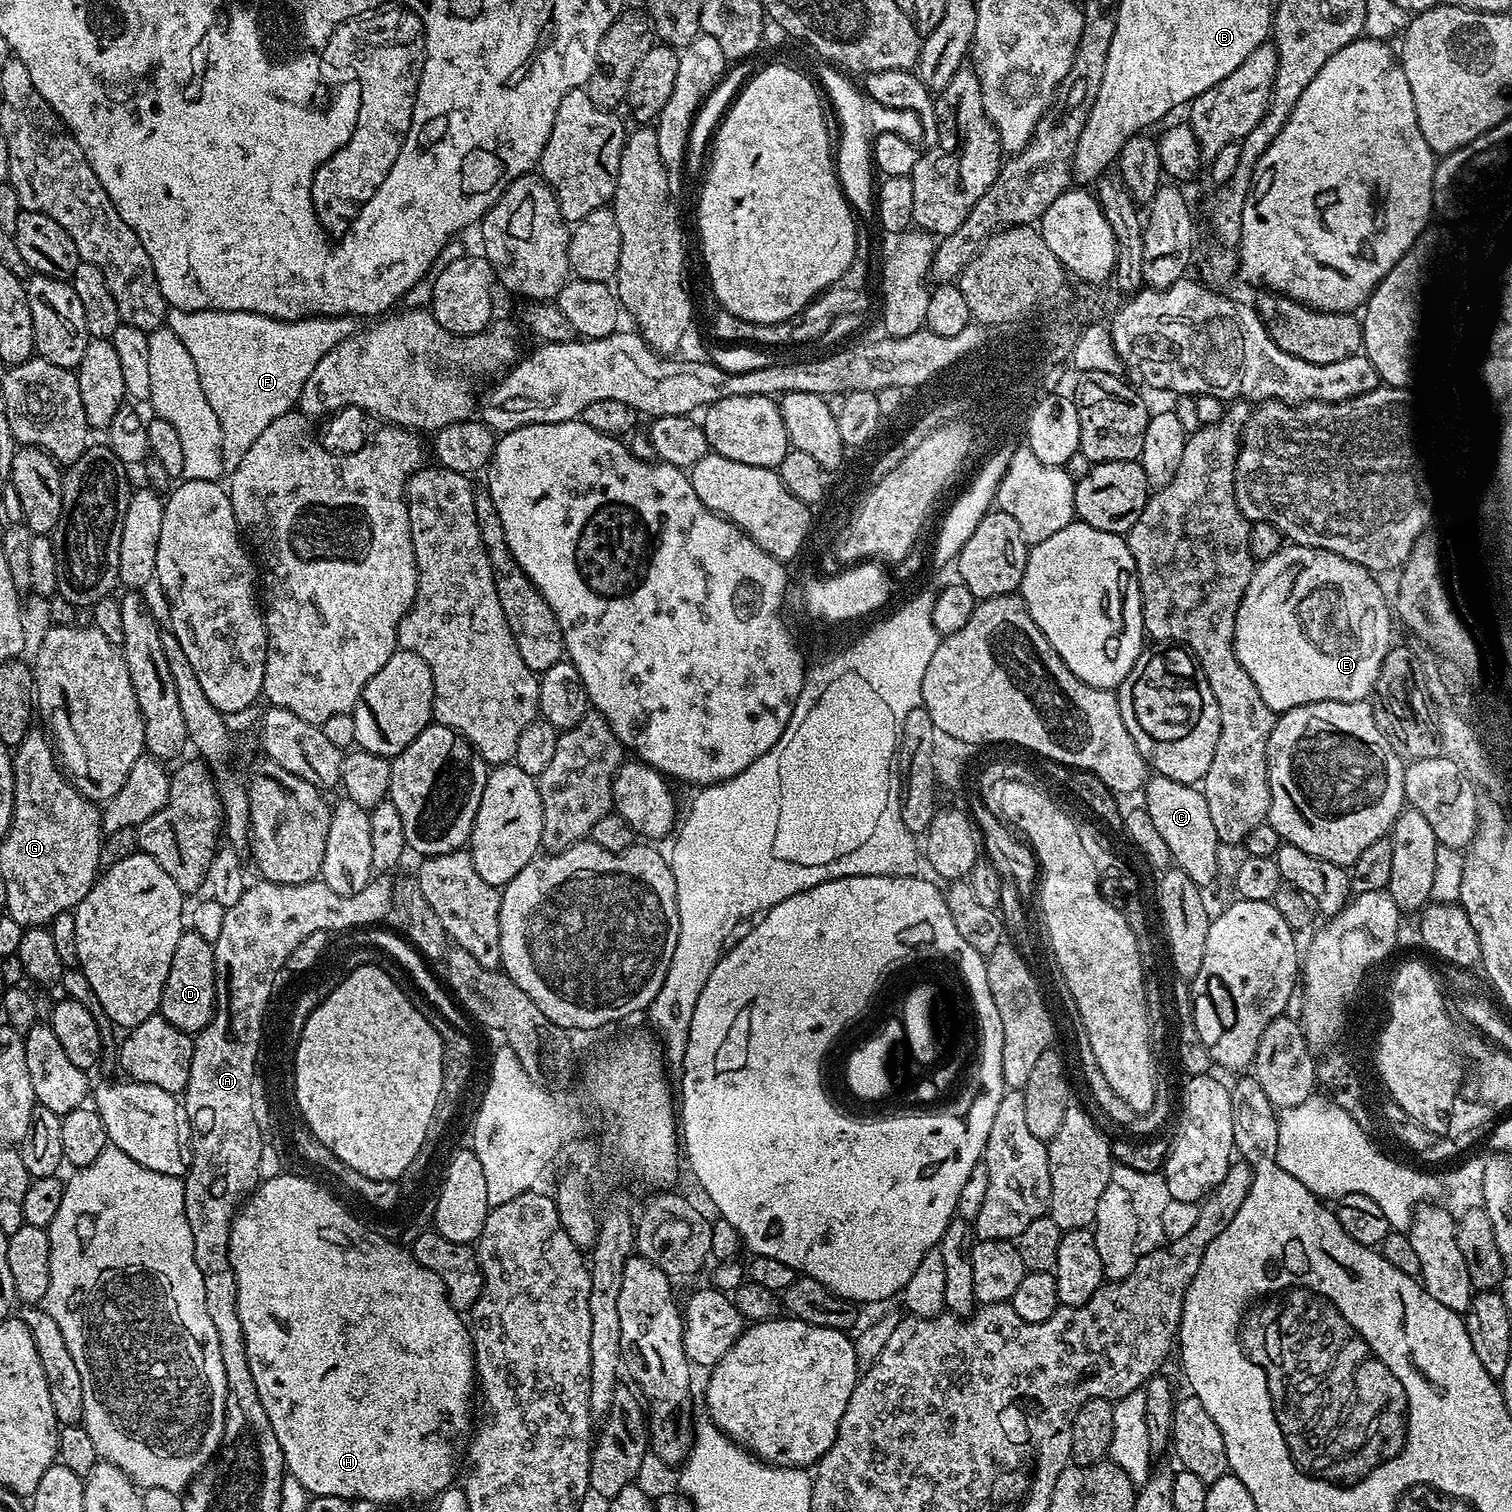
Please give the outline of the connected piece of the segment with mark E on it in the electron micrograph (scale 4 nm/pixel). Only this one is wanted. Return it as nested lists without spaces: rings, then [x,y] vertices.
[[[1285,543],[1270,558],[1259,561],[1253,567],[1252,577],[1244,591],[1244,597],[1240,599],[1240,604],[1236,607],[1236,618],[1232,622],[1232,645],[1236,651],[1238,662],[1250,674],[1254,686],[1258,686],[1258,694],[1262,694],[1262,702],[1270,706],[1274,713],[1285,712],[1294,706],[1302,706],[1310,702],[1358,702],[1367,701],[1368,695],[1372,696],[1374,689],[1381,679],[1384,667],[1384,648],[1388,646],[1388,637],[1394,627],[1393,612],[1387,608],[1384,590],[1377,582],[1375,575],[1367,568],[1356,568],[1358,562],[1350,562],[1330,550],[1321,548],[1311,548],[1305,544]]]

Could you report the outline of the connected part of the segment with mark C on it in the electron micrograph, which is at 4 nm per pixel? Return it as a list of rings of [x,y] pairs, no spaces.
[[[1152,774],[1142,789],[1143,796],[1142,807],[1150,814],[1150,819],[1154,821],[1158,834],[1162,834],[1166,846],[1170,846],[1173,865],[1182,869],[1198,885],[1214,883],[1220,872],[1222,845],[1214,830],[1203,791],[1190,784],[1174,782],[1174,778]]]

